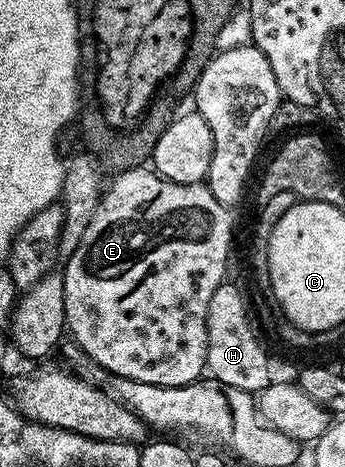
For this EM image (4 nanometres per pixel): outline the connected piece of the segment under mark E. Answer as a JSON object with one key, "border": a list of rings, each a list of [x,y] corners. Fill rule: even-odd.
{"border":[[[190,109],[187,115],[179,114],[170,120],[170,124],[164,129],[164,133],[156,141],[152,164],[162,175],[154,171],[146,171],[145,166],[132,167],[129,171],[120,171],[113,176],[114,184],[105,188],[100,205],[96,209],[96,217],[88,224],[88,230],[84,237],[80,237],[80,245],[76,245],[76,253],[72,253],[65,260],[66,271],[61,272],[64,285],[64,313],[66,314],[66,327],[74,334],[76,342],[82,346],[82,351],[101,370],[119,375],[125,379],[131,379],[137,383],[148,385],[160,385],[161,387],[179,387],[195,383],[203,378],[206,371],[206,358],[208,357],[208,301],[212,301],[212,293],[227,278],[226,262],[230,259],[230,246],[234,243],[234,219],[231,208],[225,207],[211,193],[209,186],[203,180],[209,176],[212,165],[212,129],[208,127],[208,121],[199,115],[197,110]]]}

